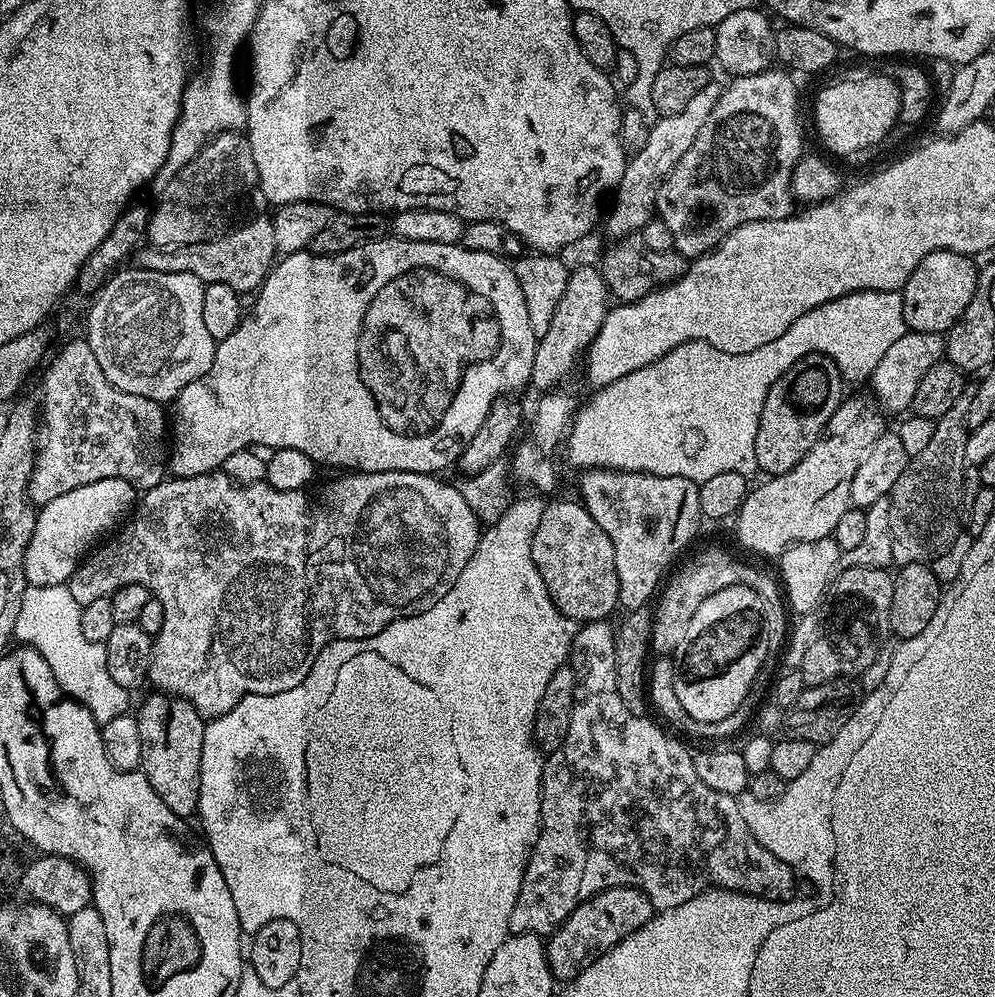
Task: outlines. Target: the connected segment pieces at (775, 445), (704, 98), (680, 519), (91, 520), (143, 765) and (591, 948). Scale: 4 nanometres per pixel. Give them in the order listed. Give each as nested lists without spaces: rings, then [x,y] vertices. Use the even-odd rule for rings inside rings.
[[[817,352],[794,362],[786,374],[777,378],[774,386],[770,386],[770,394],[766,394],[760,429],[754,442],[756,467],[761,473],[765,472],[765,477],[786,474],[806,458],[814,442],[819,440],[826,422],[830,422],[834,410],[838,410],[841,400],[845,399],[844,387],[846,381],[835,360]]]
[[[709,82],[702,86],[702,90],[698,90],[698,94],[694,94],[684,109],[678,110],[678,114],[660,116],[649,127],[646,146],[627,157],[624,173],[616,181],[614,195],[611,197],[612,209],[606,212],[609,237],[619,238],[639,233],[644,230],[640,228],[654,220],[657,215],[656,199],[662,182],[666,182],[670,170],[674,170],[678,158],[682,158],[682,154],[694,146],[694,138],[698,138],[698,130],[702,130],[706,118],[710,118],[710,110],[714,110],[714,102],[718,102],[721,91],[719,83],[716,85],[716,82]]]
[[[590,468],[581,476],[579,499],[590,518],[614,542],[619,607],[631,610],[647,605],[657,595],[666,573],[677,563],[676,555],[691,542],[696,527],[702,524],[699,483],[681,476],[655,476],[619,468]]]
[[[104,478],[70,490],[70,494],[61,494],[54,502],[46,502],[36,513],[34,534],[30,534],[30,546],[26,546],[24,555],[24,573],[29,585],[67,585],[80,561],[133,511],[137,500],[137,489],[130,481]]]
[[[159,690],[151,693],[140,704],[140,712],[135,713],[138,722],[138,734],[142,734],[142,758],[140,759],[139,771],[144,773],[144,777],[154,786],[154,794],[174,810],[174,814],[181,818],[195,817],[196,807],[200,797],[200,767],[202,766],[202,742],[204,741],[204,725],[206,723],[203,716],[198,714],[198,710],[188,700],[183,700],[180,696],[169,696],[167,692]]]
[[[608,888],[594,894],[572,911],[570,918],[562,921],[556,931],[547,937],[546,951],[553,981],[574,980],[585,964],[597,960],[602,954],[606,954],[606,950],[618,946],[618,942],[634,934],[634,930],[646,926],[653,915],[654,906],[640,888]]]

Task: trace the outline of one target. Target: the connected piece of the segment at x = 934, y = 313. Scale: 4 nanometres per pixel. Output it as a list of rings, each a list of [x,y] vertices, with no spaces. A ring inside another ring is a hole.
[[[939,248],[918,262],[902,289],[902,312],[911,331],[946,334],[962,318],[966,306],[970,306],[970,298],[974,298],[978,268],[972,265],[972,260],[971,255],[963,252]]]

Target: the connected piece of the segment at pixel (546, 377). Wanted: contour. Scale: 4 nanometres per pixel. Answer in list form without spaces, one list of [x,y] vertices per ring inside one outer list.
[[[584,264],[581,268],[573,267],[568,274],[566,282],[566,291],[562,294],[562,299],[558,301],[558,307],[554,318],[550,321],[550,330],[546,334],[538,337],[536,349],[534,350],[534,366],[532,367],[531,387],[537,388],[537,393],[547,394],[553,390],[559,389],[560,384],[576,368],[576,363],[581,363],[582,357],[587,353],[589,346],[592,345],[592,339],[602,330],[602,322],[608,316],[610,307],[610,293],[606,282],[602,278],[599,267]]]

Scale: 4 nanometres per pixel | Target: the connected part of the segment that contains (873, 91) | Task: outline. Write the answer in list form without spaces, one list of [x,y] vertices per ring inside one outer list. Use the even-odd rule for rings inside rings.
[[[887,74],[881,76],[860,76],[857,80],[836,80],[828,84],[816,96],[816,109],[812,116],[816,119],[816,132],[820,140],[836,156],[848,156],[860,152],[871,144],[876,144],[892,127],[897,127],[900,119],[900,91]]]

